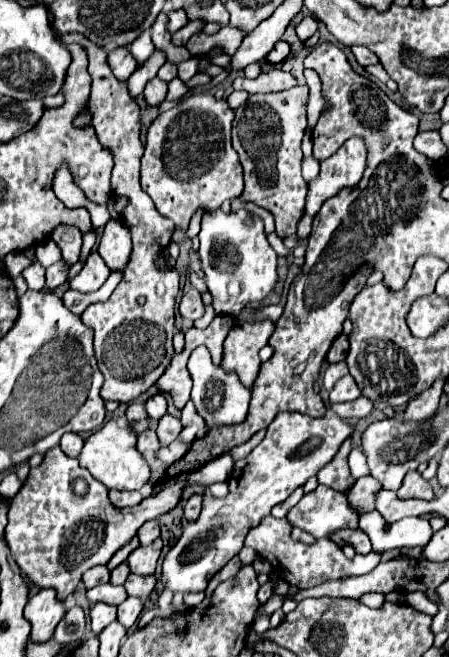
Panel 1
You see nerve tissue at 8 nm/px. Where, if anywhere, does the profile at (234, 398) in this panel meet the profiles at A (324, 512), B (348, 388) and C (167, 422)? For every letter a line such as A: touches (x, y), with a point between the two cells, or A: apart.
A: apart
B: apart
C: apart

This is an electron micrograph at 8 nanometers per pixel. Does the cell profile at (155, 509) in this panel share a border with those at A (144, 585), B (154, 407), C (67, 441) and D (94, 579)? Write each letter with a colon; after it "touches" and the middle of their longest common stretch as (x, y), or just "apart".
A: apart
B: apart
C: touches (66, 453)
D: touches (92, 567)

